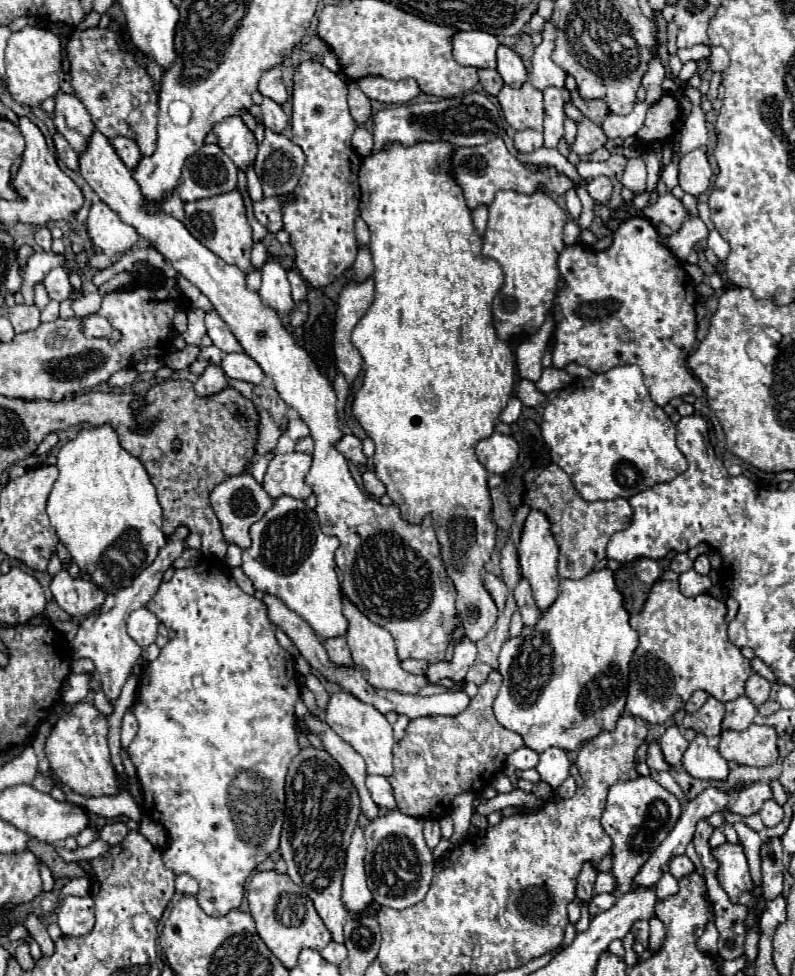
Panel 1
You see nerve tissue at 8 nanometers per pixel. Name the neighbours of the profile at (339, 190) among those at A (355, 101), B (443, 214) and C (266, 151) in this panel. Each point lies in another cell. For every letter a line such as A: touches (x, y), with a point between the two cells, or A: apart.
A: touches (347, 99)
B: touches (359, 186)
C: touches (302, 167)

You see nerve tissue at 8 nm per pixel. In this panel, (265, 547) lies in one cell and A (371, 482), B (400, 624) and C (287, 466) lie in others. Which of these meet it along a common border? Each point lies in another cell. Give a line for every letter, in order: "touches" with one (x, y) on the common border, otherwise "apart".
A: apart
B: touches (328, 535)
C: touches (290, 496)

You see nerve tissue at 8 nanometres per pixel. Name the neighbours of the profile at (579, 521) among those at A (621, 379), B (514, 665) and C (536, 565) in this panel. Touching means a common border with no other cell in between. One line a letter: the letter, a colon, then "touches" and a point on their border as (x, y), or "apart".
A: touches (580, 493)
B: touches (577, 578)
C: touches (553, 535)

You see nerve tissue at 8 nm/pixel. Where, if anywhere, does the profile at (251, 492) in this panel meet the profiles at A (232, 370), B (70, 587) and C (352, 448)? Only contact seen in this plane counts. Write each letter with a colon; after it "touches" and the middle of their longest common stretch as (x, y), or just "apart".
A: apart
B: apart
C: apart

